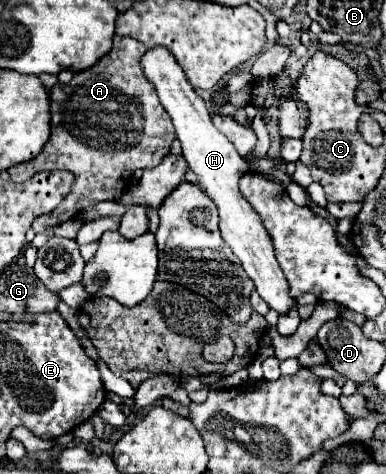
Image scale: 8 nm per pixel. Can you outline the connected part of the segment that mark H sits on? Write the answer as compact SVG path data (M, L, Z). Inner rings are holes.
M166 48L148 50L146 56L142 58L142 66L144 66L146 78L156 86L162 106L166 108L166 112L170 114L174 122L178 140L182 144L182 156L186 158L190 170L198 176L198 186L218 206L220 230L222 230L224 242L240 258L244 270L254 280L256 292L262 296L262 300L278 314L288 314L296 302L288 292L288 282L280 270L280 264L276 262L270 238L266 230L262 228L258 214L250 208L250 204L238 192L238 180L242 178L242 172L248 170L248 162L236 152L234 144L230 144L230 140L214 128L210 114L204 106L204 100L196 94L194 88L190 88L182 68L178 68L178 62L174 60L174 56L170 56L170 52L166 52Z

